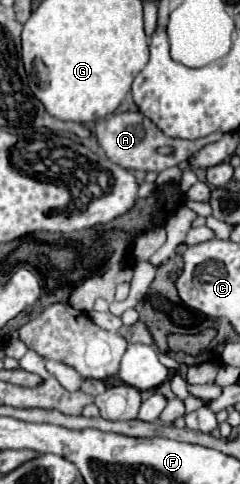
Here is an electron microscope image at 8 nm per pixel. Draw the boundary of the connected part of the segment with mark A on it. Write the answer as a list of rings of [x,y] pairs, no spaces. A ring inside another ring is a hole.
[[[139,110],[113,114],[113,116],[105,118],[105,120],[99,120],[97,128],[95,128],[95,138],[97,138],[99,146],[103,148],[105,156],[111,162],[115,162],[115,164],[119,164],[121,168],[127,168],[127,170],[143,170],[143,172],[151,172],[151,170],[161,172],[161,170],[167,170],[171,166],[179,166],[181,162],[187,162],[205,144],[217,142],[221,136],[223,136],[221,132],[215,132],[215,134],[209,134],[209,136],[199,138],[195,142],[181,140],[181,138],[169,138],[147,116],[143,116]],[[161,146],[173,146],[175,154],[173,156],[159,154],[157,148],[161,148]]]

